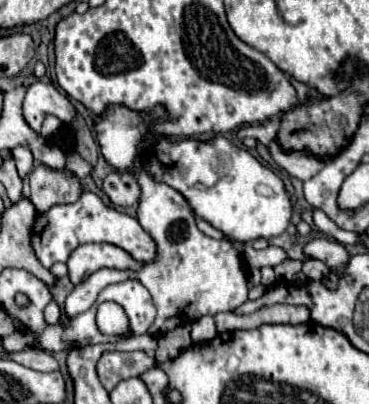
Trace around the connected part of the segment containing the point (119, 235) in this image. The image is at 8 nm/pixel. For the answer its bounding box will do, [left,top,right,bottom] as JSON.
[31,191,155,269]

